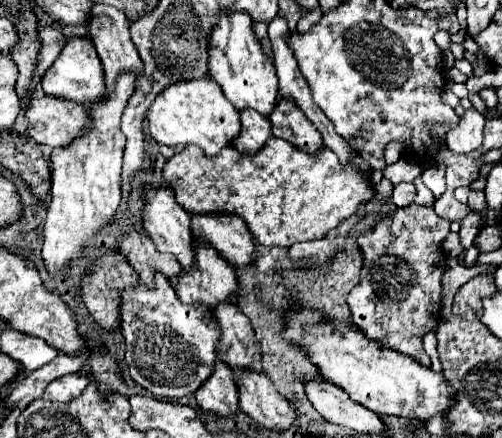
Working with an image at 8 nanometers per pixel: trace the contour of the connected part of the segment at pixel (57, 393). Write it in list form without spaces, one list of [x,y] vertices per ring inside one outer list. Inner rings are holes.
[[[69,373],[69,375],[63,375],[59,379],[53,379],[45,393],[43,393],[43,399],[45,401],[71,401],[75,399],[77,395],[81,395],[81,391],[87,387],[89,379],[81,373]]]

